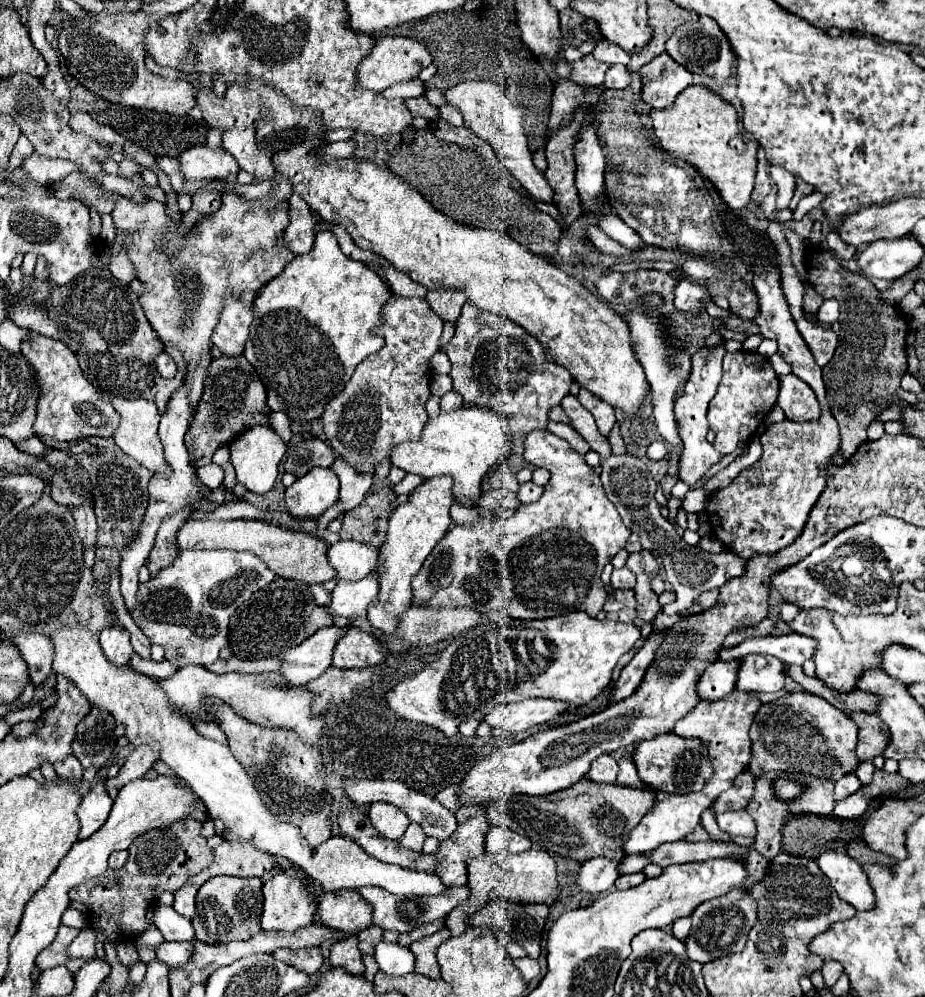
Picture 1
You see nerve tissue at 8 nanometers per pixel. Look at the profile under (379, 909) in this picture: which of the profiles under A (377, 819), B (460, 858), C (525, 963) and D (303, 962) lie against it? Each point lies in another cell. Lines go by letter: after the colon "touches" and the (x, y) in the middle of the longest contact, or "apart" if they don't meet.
A: apart
B: touches (456, 885)
C: apart
D: apart

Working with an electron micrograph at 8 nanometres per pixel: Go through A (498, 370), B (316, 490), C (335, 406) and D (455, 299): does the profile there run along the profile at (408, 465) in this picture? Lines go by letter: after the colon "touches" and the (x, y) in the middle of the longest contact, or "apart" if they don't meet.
A: touches (485, 408)
B: apart
C: touches (408, 440)
D: apart

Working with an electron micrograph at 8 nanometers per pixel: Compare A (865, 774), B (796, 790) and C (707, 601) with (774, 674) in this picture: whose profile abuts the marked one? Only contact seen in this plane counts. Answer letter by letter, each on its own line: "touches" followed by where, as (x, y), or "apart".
A: apart
B: apart
C: apart

